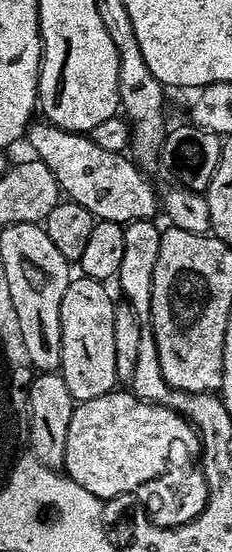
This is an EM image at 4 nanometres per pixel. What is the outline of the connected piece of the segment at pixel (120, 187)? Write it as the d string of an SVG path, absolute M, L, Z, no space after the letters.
M47 122L29 124L26 144L29 144L36 151L33 152L35 159L41 160L46 166L50 166L50 174L54 174L61 193L78 206L86 206L86 210L90 210L90 214L96 220L109 220L125 226L132 226L137 222L151 221L148 219L155 212L158 212L158 192L152 189L151 182L144 177L147 175L142 171L140 165L125 155L124 152L102 150L102 146L98 146L92 141L91 135L67 132L65 128L59 128L57 124Z

